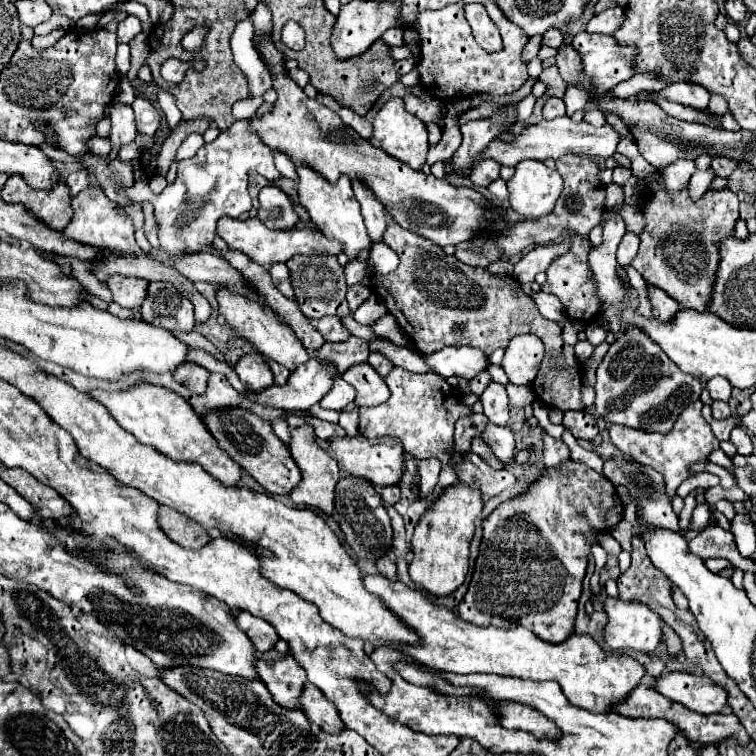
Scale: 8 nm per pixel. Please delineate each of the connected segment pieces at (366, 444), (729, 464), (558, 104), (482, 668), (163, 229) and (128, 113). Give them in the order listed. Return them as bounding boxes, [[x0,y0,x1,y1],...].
[[327,435,403,485],[709,449,735,471],[543,97,565,119],[363,575,645,713],[117,121,283,255],[109,103,135,147]]

